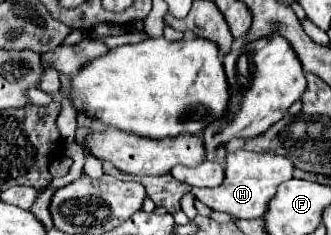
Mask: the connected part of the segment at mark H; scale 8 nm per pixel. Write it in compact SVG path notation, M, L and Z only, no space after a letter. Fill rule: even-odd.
M236 151L226 155L226 179L216 189L192 189L192 195L214 211L230 213L236 219L254 219L262 217L268 211L268 203L276 195L280 183L292 179L294 165L288 157L272 155L272 153L256 153L256 151Z

